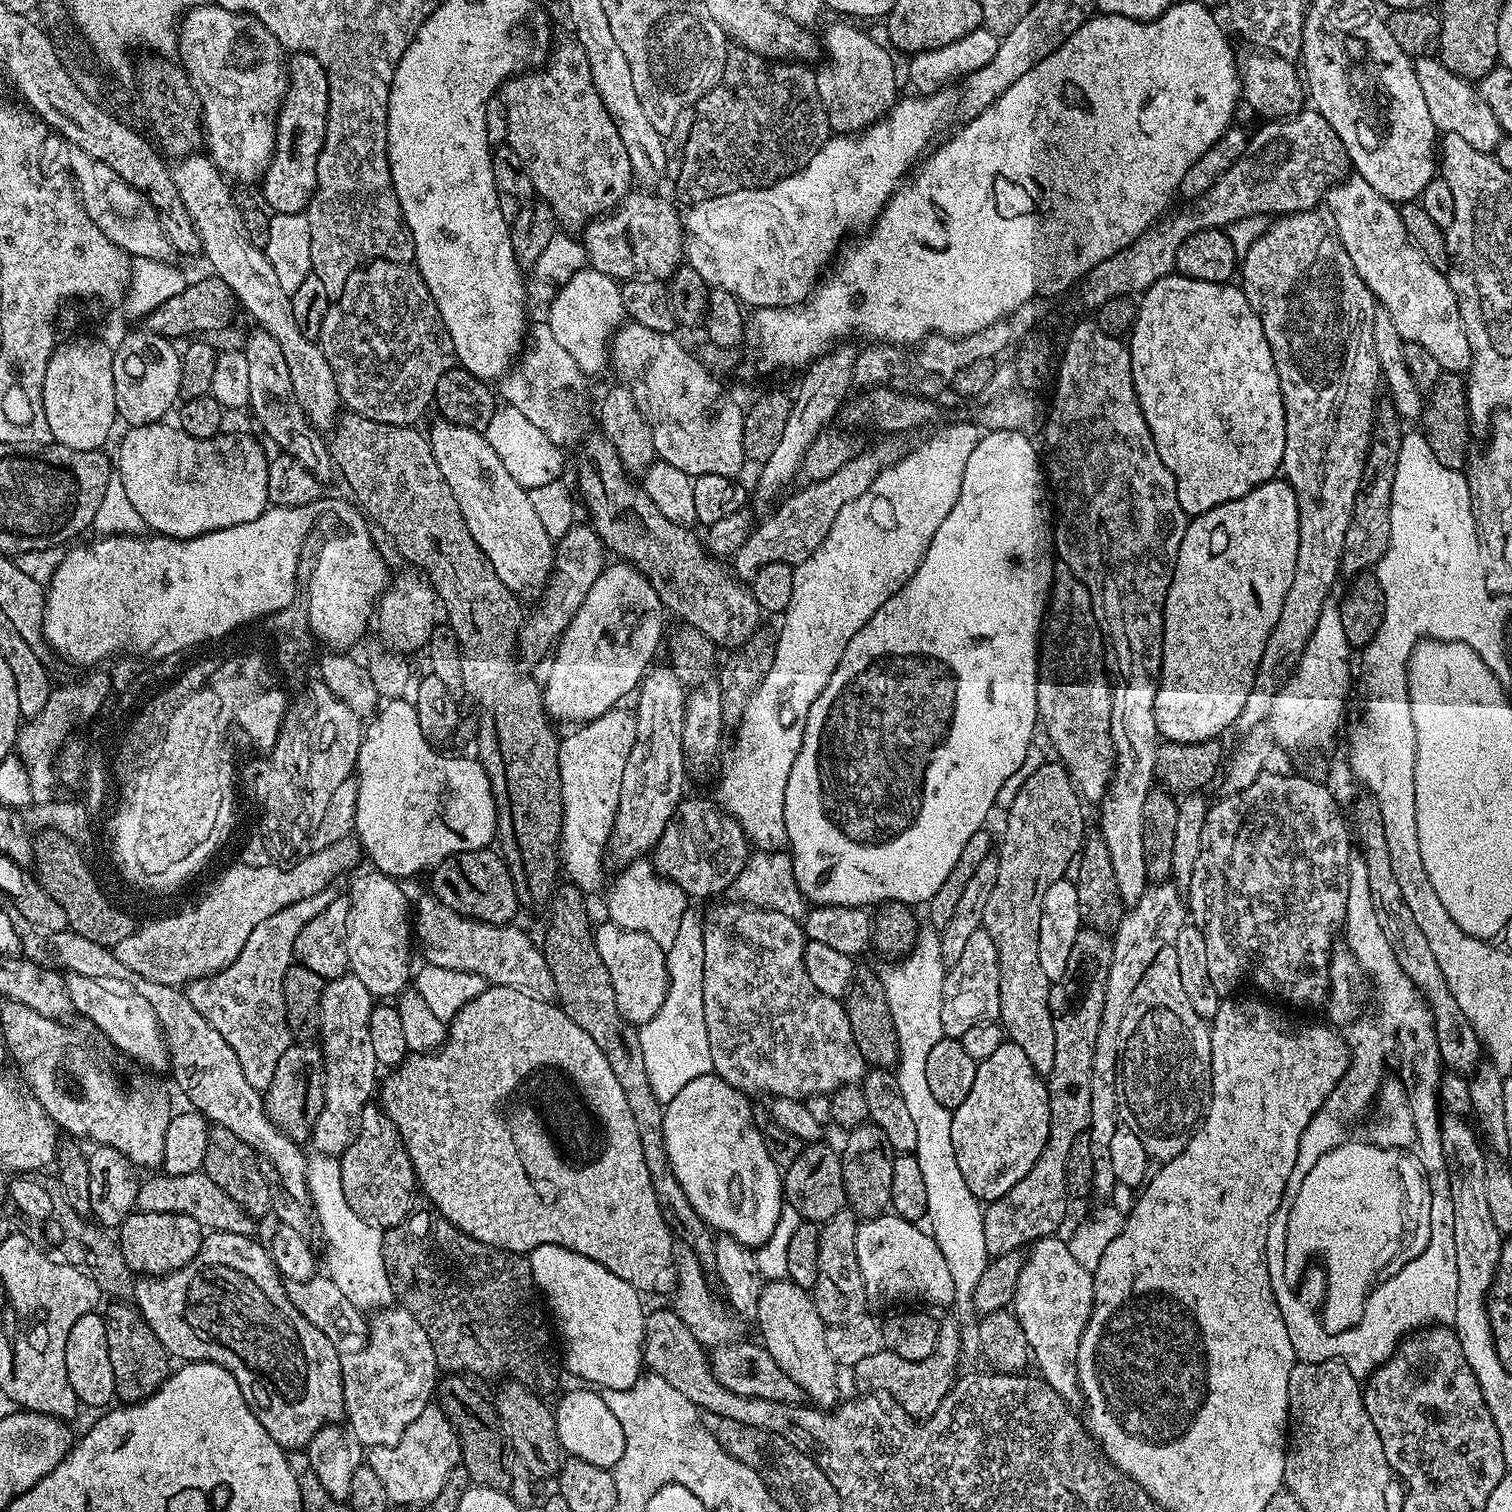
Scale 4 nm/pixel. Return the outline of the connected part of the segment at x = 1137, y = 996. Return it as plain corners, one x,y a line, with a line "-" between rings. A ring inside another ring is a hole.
1175,946
1158,950
1154,962
1150,962
1150,967
1146,969
1146,974
1138,981
1138,987
1130,997
1130,1002
1126,1006
1126,1015
1122,1018
1122,1030
1120,1031
1120,1070
1118,1073
1118,1083
1120,1086
1120,1120
1123,1127
1130,1129
1138,1138
1142,1138
1142,1146
1146,1146
1149,1157
1156,1162
1167,1162
1173,1160
1188,1145
1188,1140
1192,1133
1196,1131
1201,1123
1206,1111
1206,1101
1212,1091
1212,1051
1210,1050
1209,1021
1198,1018
1194,1011
1194,1006
1190,1006
1190,1001
1186,999
1186,990
1182,987
1182,973
1178,967
1178,950

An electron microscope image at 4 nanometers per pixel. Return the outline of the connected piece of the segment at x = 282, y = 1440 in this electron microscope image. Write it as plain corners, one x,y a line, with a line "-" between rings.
209,1231
201,1239
198,1254
186,1266
182,1266
168,1276
137,1279
134,1284
134,1304
146,1318
150,1330
154,1330
154,1334
158,1334
158,1342
162,1342
169,1357
176,1359
177,1356
177,1361
180,1362
203,1362
225,1368
238,1382
246,1402
252,1407
252,1413
258,1418
258,1422
262,1422
266,1434
270,1434
270,1438
274,1438
274,1442
278,1442
280,1448
285,1450
307,1449
308,1443
314,1438
314,1434
318,1434
318,1430
322,1430
327,1424
340,1424
345,1419
344,1387
340,1369
342,1352
339,1352
341,1349
332,1344
330,1338
326,1338
326,1334
322,1334
322,1330
318,1330
318,1326
306,1322
306,1318
297,1310
294,1302
290,1302
285,1281
282,1279
280,1271
277,1270
269,1249
265,1245
263,1248
256,1238
229,1232

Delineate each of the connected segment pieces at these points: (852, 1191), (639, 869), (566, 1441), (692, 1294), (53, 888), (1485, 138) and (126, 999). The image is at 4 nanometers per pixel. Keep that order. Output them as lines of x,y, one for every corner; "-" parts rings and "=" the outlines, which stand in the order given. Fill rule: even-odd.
874,1123
860,1124
851,1129
839,1149
842,1162
842,1182
846,1190
846,1204
860,1218
881,1215
891,1205
890,1170
892,1169
892,1147
886,1142
886,1134
=
641,858
632,861
614,884
608,900
608,912
611,923
635,932
645,932
658,942
658,946
668,949
674,944
675,935
682,917
687,915
689,897
677,884
670,883
656,873
651,861
=
576,1386
557,1404
554,1404
556,1417
556,1438
560,1447
568,1456
582,1458
582,1462
590,1462
590,1466
598,1466
609,1470
615,1469
622,1458
622,1450
626,1450
626,1438
622,1430
622,1422
614,1418
610,1406
606,1406
603,1395
588,1386
=
677,1241
673,1245
674,1260
676,1266
676,1286
673,1298
670,1301
672,1311
686,1322
686,1330
698,1338
698,1342
703,1344
705,1349
717,1348
720,1344
730,1344
741,1339
740,1324
731,1308
718,1295
717,1289
708,1285
709,1273
700,1265
700,1259
685,1243
-
716,1292
717,1296
716,1297
-
740,1323
740,1324
739,1324
=
44,830
38,836
38,843
34,848
34,856
42,856
42,860
34,860
34,875
36,880
66,910
68,927
73,932
82,934
82,938
90,938
92,930
98,930
98,918
104,914
104,896
96,892
96,884
92,884
92,876
84,871
84,864
80,864
80,856
72,852
72,844
64,844
64,840
56,840
55,830
=
1435,55
1417,56
1414,60
1418,74
1418,86
1422,86
1422,94
1426,97
1426,107
1430,109
1430,118
1441,133
1453,132
1474,146
1474,150
1491,153
1492,148
1500,144
1502,131
1498,118
1494,118
1494,110
1480,96
1479,91
1469,81
1460,79
=
73,972
64,976
66,990
70,993
72,1011
78,1017
85,1016
90,1020
117,1048
125,1052
132,1060
145,1064
148,1068
160,1072
169,1067
168,1047
160,1032
160,1023
154,1014
154,1006
146,1002
146,998
133,994
128,990
115,992
107,988
103,979
94,976
79,976

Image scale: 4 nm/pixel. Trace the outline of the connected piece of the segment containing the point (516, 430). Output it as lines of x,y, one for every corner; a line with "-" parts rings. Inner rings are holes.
497,407
494,418
490,418
490,426
486,430
490,446
494,446
494,454
502,458
502,466
518,482
518,486
526,489
545,486
546,483
559,481
564,475
565,453
534,422
527,420
517,408

